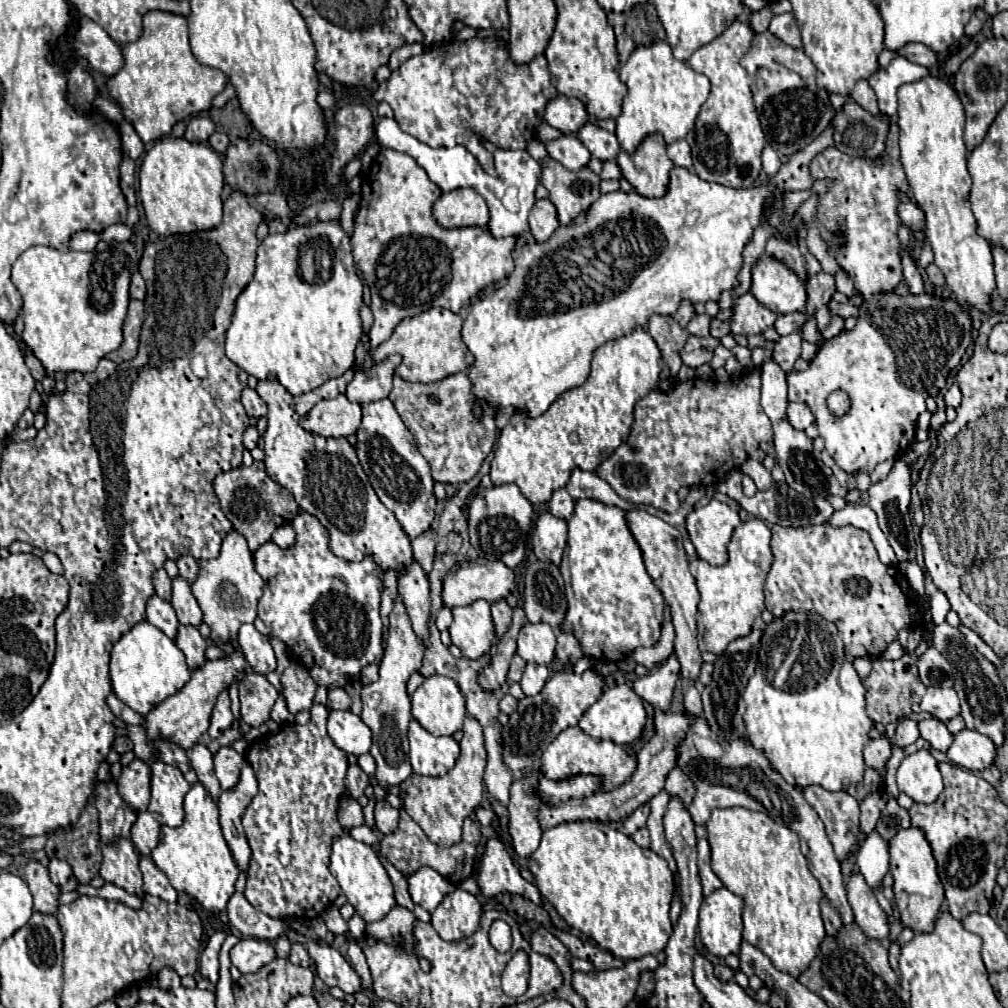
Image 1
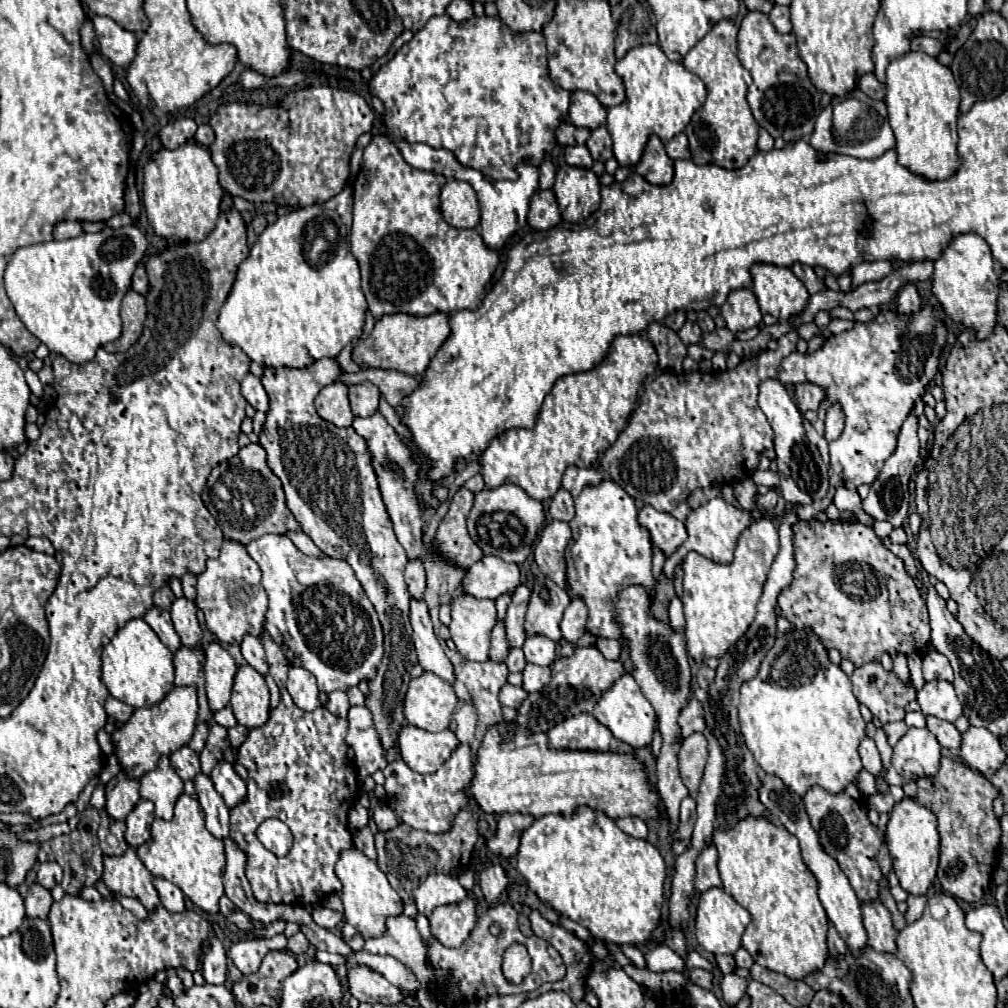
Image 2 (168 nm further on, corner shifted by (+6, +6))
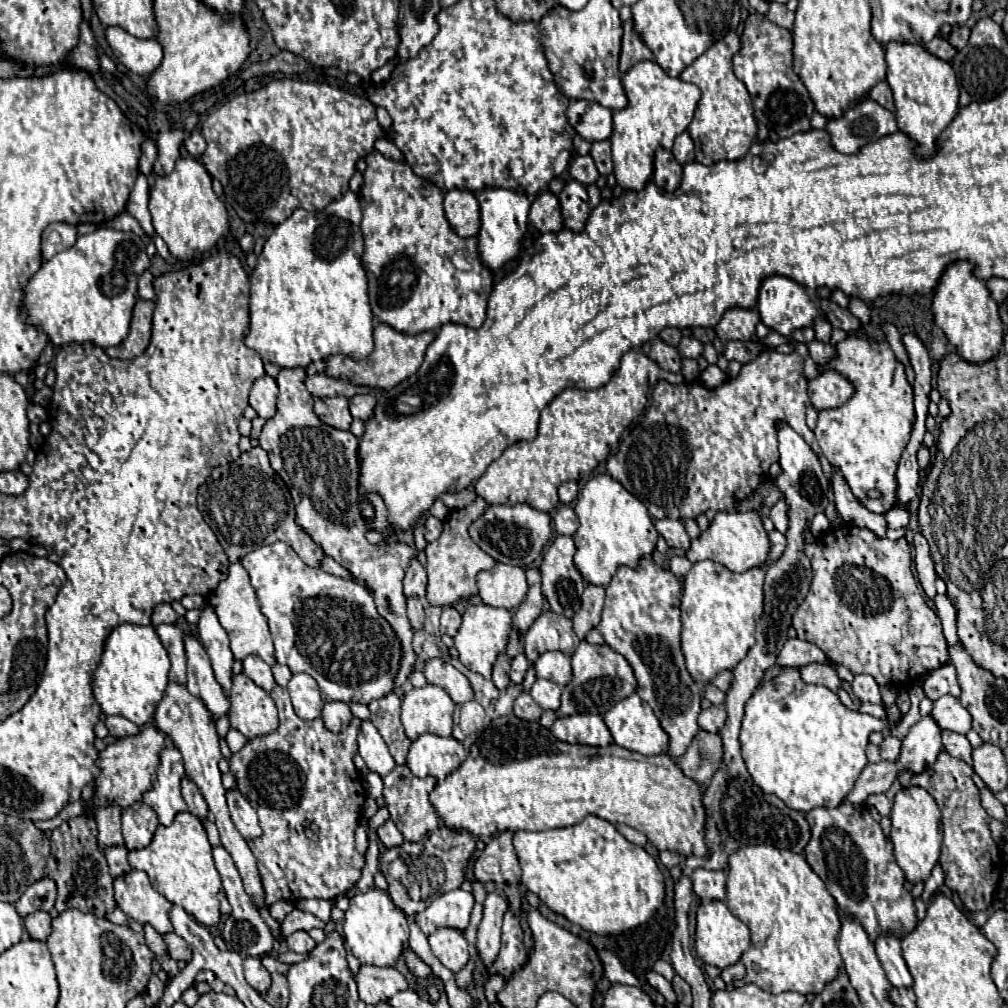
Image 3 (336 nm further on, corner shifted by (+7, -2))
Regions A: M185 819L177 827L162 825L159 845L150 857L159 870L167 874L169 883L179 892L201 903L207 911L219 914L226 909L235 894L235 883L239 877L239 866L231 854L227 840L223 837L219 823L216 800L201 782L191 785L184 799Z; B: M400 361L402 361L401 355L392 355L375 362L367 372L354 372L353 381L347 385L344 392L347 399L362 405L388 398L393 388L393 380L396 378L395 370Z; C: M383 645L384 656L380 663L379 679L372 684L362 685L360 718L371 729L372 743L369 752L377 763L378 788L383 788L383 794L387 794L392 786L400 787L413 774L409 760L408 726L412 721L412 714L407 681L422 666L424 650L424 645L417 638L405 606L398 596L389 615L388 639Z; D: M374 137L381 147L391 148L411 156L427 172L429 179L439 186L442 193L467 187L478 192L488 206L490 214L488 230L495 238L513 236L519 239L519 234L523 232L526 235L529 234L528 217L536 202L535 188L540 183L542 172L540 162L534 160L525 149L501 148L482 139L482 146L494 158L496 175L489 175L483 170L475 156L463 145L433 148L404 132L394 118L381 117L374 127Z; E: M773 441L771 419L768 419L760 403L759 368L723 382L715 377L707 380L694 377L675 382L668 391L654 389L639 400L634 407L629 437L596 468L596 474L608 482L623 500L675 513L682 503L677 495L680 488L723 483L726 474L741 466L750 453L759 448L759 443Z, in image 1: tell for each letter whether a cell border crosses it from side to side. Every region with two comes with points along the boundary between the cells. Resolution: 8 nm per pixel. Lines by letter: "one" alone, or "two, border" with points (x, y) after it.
A: one
B: one
C: one
D: one
E: one

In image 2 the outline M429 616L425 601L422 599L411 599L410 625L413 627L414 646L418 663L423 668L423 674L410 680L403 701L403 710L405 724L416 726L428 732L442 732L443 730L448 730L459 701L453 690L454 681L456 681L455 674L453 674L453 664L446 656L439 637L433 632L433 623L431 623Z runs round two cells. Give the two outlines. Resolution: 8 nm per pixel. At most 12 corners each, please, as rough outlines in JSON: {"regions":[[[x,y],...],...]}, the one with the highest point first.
{"regions":[[[410,601],[410,625],[423,671],[454,685],[453,664],[433,632],[427,605]],[[423,671],[409,682],[405,724],[448,730],[458,705],[453,685]]]}

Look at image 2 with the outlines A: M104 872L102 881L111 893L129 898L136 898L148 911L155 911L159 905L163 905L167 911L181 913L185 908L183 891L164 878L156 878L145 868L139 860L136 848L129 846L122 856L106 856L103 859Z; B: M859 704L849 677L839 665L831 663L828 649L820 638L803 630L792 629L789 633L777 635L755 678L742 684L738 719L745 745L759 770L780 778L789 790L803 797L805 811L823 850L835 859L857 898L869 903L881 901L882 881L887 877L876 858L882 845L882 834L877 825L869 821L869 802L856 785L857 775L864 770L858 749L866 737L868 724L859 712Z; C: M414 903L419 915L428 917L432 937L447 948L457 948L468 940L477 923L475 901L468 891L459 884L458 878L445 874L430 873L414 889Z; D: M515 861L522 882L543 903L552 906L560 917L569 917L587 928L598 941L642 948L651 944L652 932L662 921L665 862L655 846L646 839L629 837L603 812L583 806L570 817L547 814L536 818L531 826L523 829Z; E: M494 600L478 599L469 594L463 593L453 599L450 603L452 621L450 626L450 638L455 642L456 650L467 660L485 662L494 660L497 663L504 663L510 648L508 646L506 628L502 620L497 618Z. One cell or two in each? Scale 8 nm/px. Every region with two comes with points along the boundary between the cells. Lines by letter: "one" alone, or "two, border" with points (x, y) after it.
A: two, border (154, 877), (153, 884), (160, 904)
B: two, border (855, 783), (849, 783), (834, 794), (818, 785), (813, 785), (801, 796)
C: two, border (468, 896), (457, 903), (439, 905), (428, 917)
D: one
E: two, border (498, 620), (490, 633), (490, 658)

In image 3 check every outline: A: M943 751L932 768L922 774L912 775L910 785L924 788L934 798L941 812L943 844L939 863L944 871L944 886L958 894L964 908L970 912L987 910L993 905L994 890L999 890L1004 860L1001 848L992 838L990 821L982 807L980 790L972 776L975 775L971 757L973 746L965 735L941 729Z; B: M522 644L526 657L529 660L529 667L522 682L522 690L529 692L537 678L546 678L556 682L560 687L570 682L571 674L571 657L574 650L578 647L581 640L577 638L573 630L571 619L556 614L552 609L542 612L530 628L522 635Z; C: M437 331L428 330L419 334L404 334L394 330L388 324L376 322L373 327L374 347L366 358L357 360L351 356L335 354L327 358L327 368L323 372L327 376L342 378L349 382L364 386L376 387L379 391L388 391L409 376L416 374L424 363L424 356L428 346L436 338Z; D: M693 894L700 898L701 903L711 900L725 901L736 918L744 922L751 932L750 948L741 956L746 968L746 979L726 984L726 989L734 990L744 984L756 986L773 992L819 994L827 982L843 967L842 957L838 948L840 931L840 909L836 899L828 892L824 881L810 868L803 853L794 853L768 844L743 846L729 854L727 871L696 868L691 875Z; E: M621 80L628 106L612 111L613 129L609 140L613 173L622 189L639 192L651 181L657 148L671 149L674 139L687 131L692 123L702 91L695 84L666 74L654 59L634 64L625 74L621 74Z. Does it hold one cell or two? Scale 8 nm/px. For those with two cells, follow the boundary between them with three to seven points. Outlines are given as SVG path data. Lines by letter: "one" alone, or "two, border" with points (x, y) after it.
A: two, border (943, 751), (945, 750), (972, 765)
B: two, border (570, 657), (563, 651), (544, 651), (532, 663), (532, 668), (537, 676)
C: one
D: two, border (726, 871), (725, 886), (725, 900)
E: one

